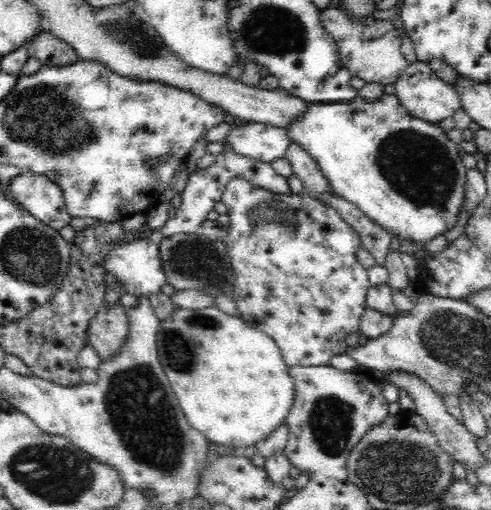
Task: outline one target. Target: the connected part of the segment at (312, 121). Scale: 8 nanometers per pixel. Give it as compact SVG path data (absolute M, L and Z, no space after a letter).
M387 93L374 101L357 95L347 103L309 103L305 110L305 117L288 127L288 137L305 148L317 162L335 195L357 206L367 218L401 242L409 240L413 244L426 244L457 225L469 170L462 161L460 146L449 139L439 124L412 117L395 94Z

